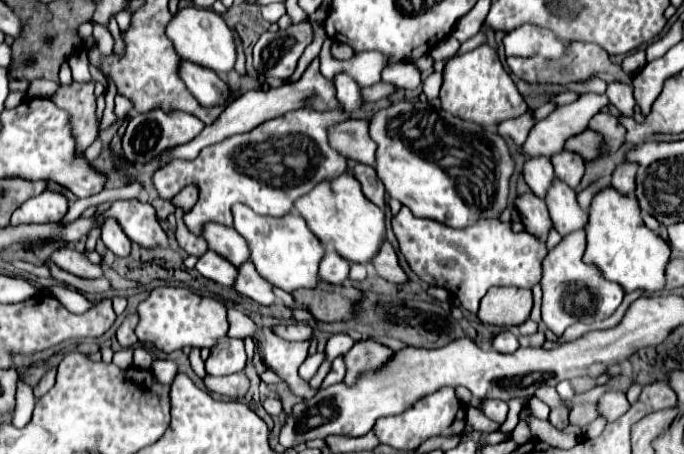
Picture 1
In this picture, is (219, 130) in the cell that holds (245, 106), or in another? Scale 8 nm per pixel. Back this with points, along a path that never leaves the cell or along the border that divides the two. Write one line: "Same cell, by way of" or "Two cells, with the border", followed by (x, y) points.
Same cell, by way of (230, 116)

